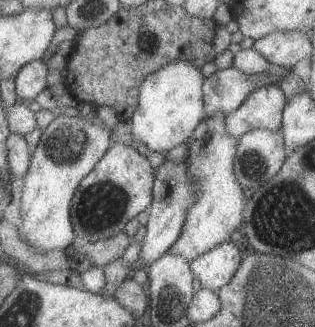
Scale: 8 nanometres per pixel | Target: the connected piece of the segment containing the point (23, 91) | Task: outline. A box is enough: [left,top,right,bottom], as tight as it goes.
[17,60,50,102]

